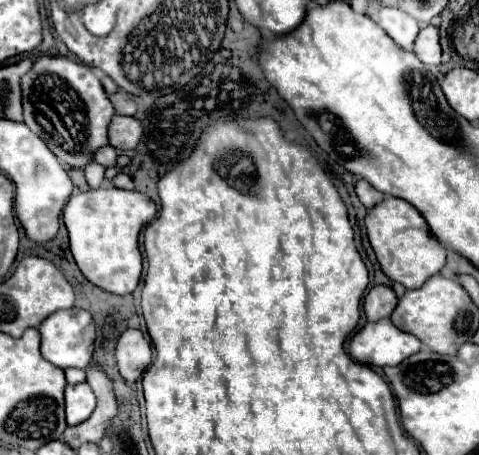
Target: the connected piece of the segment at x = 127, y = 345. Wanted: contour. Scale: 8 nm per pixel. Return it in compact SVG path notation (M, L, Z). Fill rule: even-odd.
M126 329L116 345L120 375L126 381L138 381L152 361L152 349L140 329Z

